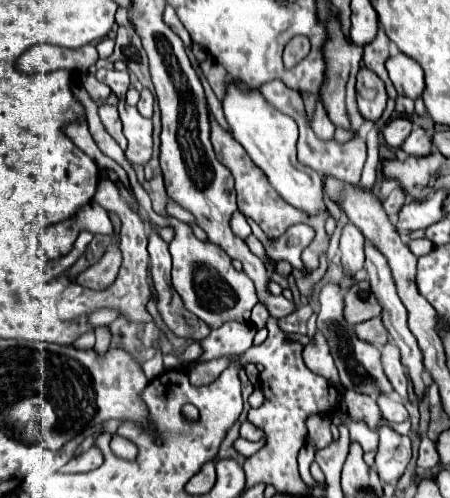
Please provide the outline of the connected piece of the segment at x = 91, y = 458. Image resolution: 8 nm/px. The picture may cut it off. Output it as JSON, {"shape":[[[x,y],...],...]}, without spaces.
{"shape":[[[90,448],[88,452],[84,452],[82,456],[78,458],[72,458],[64,468],[62,472],[88,472],[88,470],[94,470],[102,464],[102,454],[96,450],[96,448]]]}

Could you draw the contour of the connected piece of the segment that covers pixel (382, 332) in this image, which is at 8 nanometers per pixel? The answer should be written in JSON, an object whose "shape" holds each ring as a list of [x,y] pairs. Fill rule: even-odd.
{"shape":[[[380,316],[358,324],[356,326],[356,334],[358,334],[360,340],[366,340],[370,344],[374,344],[374,342],[386,344],[388,342],[388,334],[386,334],[386,328],[382,326],[382,318]]]}

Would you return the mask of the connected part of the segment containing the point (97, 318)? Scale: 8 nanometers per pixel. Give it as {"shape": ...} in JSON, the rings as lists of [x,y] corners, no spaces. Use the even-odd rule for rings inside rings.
{"shape":[[[102,308],[102,312],[94,312],[94,314],[92,314],[92,320],[90,320],[90,322],[94,324],[94,328],[98,328],[98,326],[104,326],[104,324],[114,322],[118,316],[120,316],[120,314],[118,314],[116,310]]]}

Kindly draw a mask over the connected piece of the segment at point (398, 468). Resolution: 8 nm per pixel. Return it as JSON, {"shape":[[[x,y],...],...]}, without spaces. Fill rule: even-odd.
{"shape":[[[380,428],[380,446],[376,450],[376,472],[382,482],[398,482],[412,458],[410,438],[400,436],[394,430]]]}

